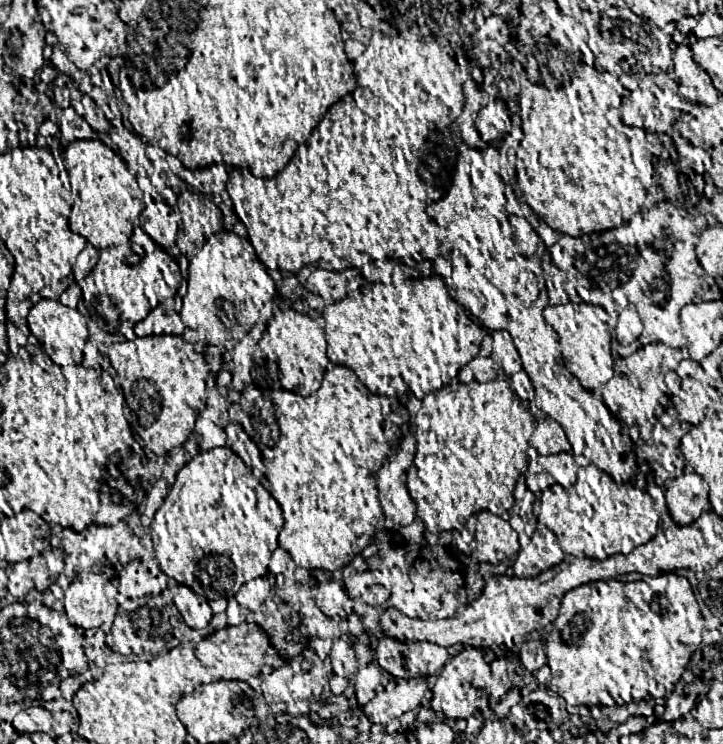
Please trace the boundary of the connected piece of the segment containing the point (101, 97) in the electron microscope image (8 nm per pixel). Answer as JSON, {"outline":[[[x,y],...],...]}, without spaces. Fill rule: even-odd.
{"outline":[[[93,87],[92,91],[90,92],[89,96],[95,102],[97,106],[100,107],[102,112],[104,113],[105,117],[110,120],[112,118],[111,110],[107,104],[107,95],[100,87]]]}

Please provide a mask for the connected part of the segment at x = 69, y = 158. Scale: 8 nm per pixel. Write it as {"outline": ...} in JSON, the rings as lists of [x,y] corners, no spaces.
{"outline":[[[101,140],[71,142],[65,148],[63,164],[71,178],[71,196],[73,196],[69,228],[81,234],[97,250],[129,242],[133,228],[139,224],[143,200],[141,200],[141,190],[137,186],[137,178],[127,168],[127,164]]]}

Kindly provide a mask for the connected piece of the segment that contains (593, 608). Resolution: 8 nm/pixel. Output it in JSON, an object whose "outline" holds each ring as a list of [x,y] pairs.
{"outline":[[[669,572],[635,582],[581,584],[561,598],[559,616],[545,642],[551,686],[571,706],[613,706],[661,698],[679,684],[701,634],[703,616],[685,576]]]}

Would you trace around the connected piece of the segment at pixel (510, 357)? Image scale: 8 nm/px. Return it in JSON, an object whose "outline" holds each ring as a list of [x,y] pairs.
{"outline":[[[497,330],[491,334],[493,340],[493,350],[491,350],[491,358],[493,362],[507,374],[515,374],[517,370],[521,370],[521,362],[519,362],[519,354],[517,348],[513,344],[513,338],[507,330]]]}

